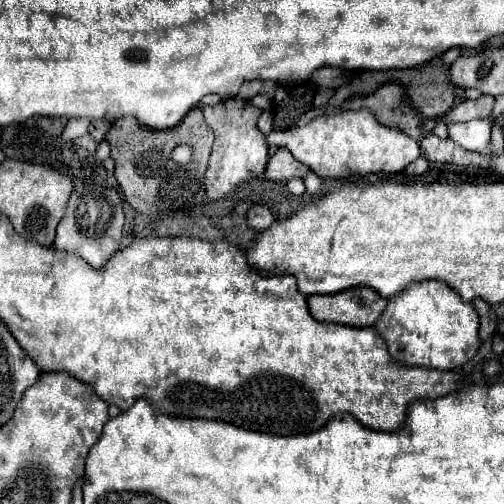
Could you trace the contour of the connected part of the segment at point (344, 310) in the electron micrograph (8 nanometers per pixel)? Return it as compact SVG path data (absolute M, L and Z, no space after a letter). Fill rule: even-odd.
M352 287L352 291L344 291L344 295L308 297L308 309L316 321L350 327L374 327L386 305L388 299L382 299L370 287Z

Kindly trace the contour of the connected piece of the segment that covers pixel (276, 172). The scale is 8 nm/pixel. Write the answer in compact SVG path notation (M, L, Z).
M278 149L274 157L270 157L266 167L266 179L272 181L290 181L290 179L304 179L310 167L304 167L304 163L296 161L294 155L288 149Z

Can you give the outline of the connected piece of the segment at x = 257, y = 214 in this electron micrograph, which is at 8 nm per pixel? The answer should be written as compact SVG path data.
M254 205L254 209L248 211L248 225L256 231L264 231L274 223L274 213L266 205Z

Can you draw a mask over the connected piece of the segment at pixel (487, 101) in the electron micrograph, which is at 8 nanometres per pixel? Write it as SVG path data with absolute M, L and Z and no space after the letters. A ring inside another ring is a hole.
M480 95L478 99L466 99L462 103L458 103L456 107L452 107L452 111L448 115L444 115L444 121L472 121L472 119L484 119L490 117L494 107L494 97L492 95Z

